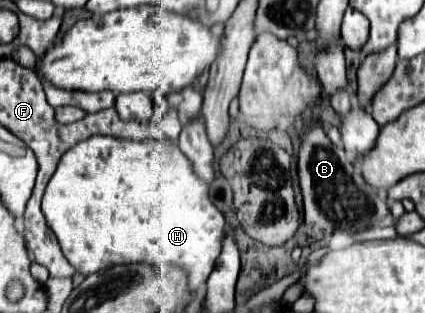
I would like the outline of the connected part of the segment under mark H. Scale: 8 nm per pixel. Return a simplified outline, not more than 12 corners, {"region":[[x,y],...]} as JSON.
{"region":[[90,136],[46,226],[84,276],[172,262],[198,292],[224,216],[176,144]]}

